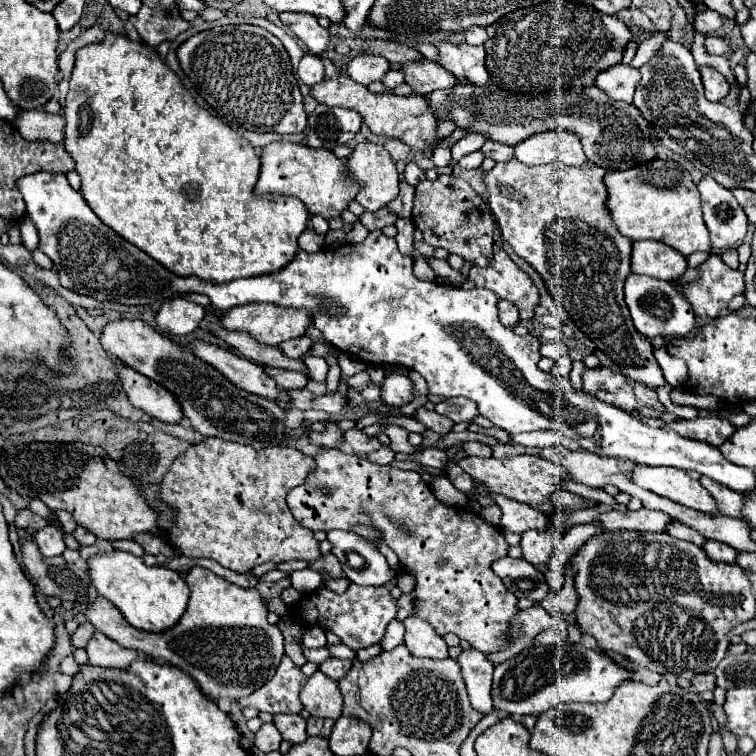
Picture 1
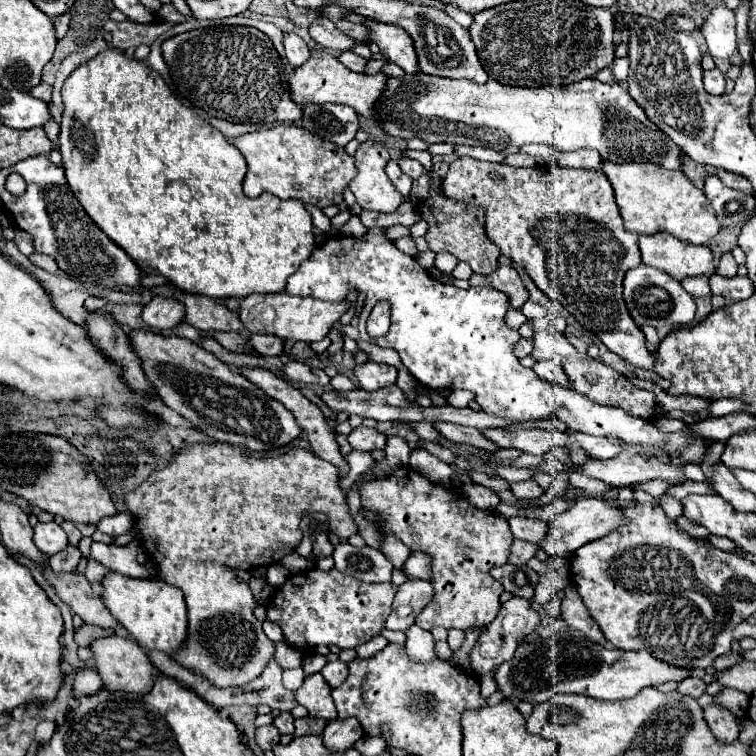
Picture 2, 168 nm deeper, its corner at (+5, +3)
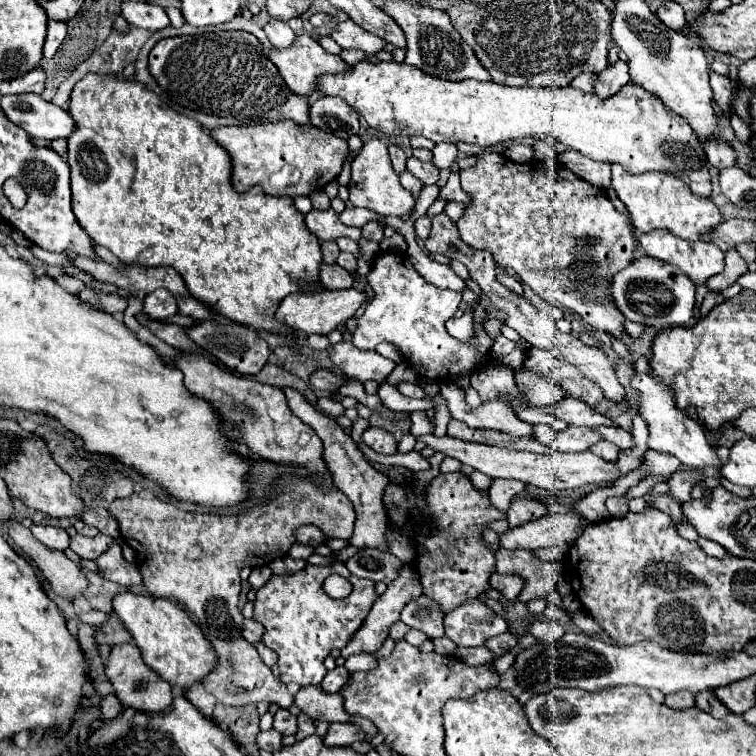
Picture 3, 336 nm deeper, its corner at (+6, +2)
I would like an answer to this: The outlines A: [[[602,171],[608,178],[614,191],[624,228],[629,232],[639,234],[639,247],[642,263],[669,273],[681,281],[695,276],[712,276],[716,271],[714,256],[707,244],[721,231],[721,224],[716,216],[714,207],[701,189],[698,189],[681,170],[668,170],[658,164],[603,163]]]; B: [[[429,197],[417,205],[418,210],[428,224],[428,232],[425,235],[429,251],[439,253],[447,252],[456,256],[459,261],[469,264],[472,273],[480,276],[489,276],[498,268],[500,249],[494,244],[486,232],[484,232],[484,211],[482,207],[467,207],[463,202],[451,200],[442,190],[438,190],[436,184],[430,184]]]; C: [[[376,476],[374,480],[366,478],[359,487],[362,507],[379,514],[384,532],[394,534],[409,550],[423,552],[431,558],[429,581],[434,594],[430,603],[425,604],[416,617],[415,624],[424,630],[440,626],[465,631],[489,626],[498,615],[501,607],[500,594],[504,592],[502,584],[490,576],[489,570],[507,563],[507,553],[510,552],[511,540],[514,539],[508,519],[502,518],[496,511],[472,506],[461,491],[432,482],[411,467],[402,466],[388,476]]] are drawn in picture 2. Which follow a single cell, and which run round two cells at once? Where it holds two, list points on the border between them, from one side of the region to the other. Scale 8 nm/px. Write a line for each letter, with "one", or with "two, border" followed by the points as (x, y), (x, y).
A: two, border (639, 235), (651, 234), (656, 231), (669, 231), (679, 239), (706, 245)
B: one
C: one

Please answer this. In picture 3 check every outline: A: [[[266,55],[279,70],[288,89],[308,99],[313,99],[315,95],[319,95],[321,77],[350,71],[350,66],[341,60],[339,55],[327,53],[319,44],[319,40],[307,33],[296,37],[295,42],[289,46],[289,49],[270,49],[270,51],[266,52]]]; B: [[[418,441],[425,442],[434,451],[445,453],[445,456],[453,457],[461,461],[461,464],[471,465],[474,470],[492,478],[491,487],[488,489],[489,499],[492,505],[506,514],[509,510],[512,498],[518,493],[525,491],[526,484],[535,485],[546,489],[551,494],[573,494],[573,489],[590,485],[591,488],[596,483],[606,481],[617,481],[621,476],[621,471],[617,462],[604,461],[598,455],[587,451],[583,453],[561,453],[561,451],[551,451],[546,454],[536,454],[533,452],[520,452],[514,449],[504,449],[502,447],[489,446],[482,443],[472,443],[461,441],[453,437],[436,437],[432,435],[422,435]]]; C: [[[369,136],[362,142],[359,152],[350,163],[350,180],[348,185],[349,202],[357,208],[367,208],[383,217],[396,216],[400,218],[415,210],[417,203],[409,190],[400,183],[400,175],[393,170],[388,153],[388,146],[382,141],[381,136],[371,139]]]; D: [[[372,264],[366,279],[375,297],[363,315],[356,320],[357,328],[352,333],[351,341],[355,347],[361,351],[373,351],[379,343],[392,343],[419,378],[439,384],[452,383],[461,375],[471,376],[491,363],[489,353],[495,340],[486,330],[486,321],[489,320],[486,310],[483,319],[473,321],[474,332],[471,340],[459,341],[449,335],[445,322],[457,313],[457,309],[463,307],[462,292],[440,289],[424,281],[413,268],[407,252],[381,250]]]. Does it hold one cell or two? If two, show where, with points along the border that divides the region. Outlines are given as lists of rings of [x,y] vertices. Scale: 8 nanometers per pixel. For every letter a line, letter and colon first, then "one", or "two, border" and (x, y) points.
A: one
B: two, border (492, 479), (499, 477), (513, 478), (526, 483)
C: one
D: one

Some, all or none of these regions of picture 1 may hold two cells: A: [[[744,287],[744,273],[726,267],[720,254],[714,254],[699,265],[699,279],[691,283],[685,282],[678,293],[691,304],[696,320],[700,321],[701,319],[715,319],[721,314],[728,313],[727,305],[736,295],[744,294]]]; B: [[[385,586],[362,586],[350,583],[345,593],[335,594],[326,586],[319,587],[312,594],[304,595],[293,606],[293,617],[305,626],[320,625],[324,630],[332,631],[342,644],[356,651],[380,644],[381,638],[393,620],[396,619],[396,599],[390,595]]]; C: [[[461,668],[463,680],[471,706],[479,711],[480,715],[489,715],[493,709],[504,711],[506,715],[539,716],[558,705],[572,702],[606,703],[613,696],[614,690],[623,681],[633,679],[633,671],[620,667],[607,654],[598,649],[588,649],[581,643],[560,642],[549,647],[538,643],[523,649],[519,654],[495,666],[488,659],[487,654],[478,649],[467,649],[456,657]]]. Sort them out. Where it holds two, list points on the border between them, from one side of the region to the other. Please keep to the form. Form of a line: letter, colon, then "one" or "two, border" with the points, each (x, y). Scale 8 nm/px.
A: one
B: one
C: two, border (495, 666), (491, 675), (490, 689), (491, 702), (494, 708)

